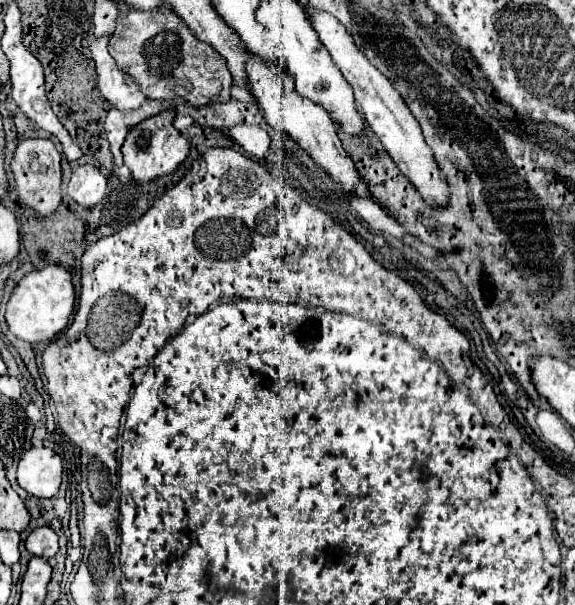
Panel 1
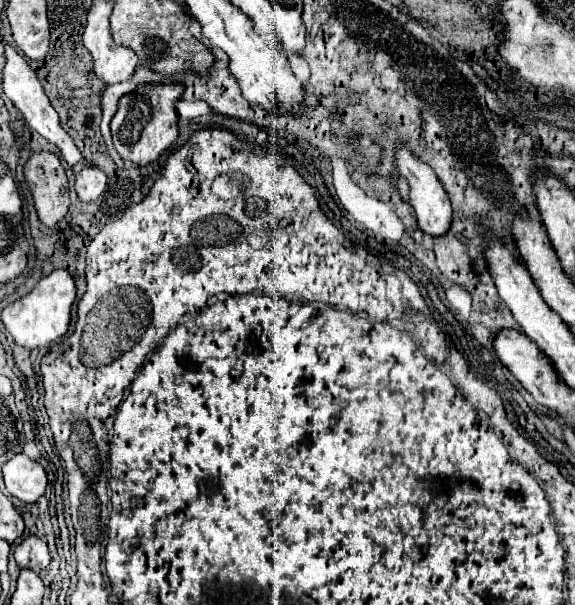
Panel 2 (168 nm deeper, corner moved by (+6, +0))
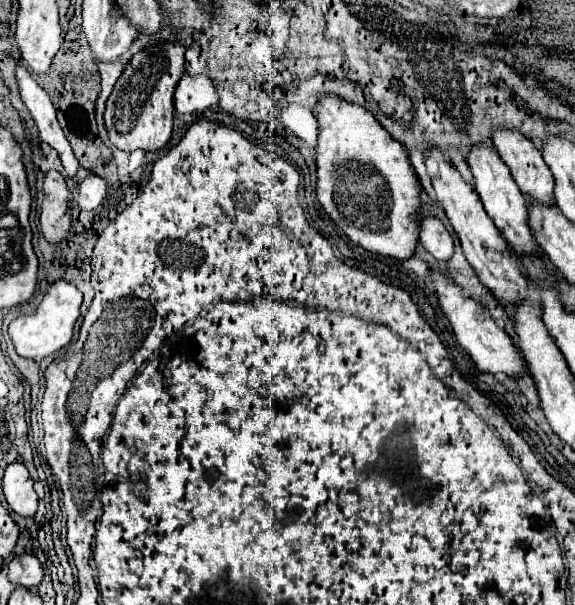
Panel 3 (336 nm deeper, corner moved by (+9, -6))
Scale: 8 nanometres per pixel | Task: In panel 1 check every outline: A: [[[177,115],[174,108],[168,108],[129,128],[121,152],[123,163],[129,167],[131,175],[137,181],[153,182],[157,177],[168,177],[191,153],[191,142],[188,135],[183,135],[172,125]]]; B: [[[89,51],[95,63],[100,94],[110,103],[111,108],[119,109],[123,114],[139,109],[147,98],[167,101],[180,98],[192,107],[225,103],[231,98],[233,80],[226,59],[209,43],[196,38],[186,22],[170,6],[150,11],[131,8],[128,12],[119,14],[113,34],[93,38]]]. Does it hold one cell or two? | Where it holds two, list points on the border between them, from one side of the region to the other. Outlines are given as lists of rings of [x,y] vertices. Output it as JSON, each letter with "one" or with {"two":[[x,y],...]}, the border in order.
{"A":"one","B":{"two":[[111,35],[108,44],[109,54],[117,66],[137,83],[138,88],[146,98]]}}

